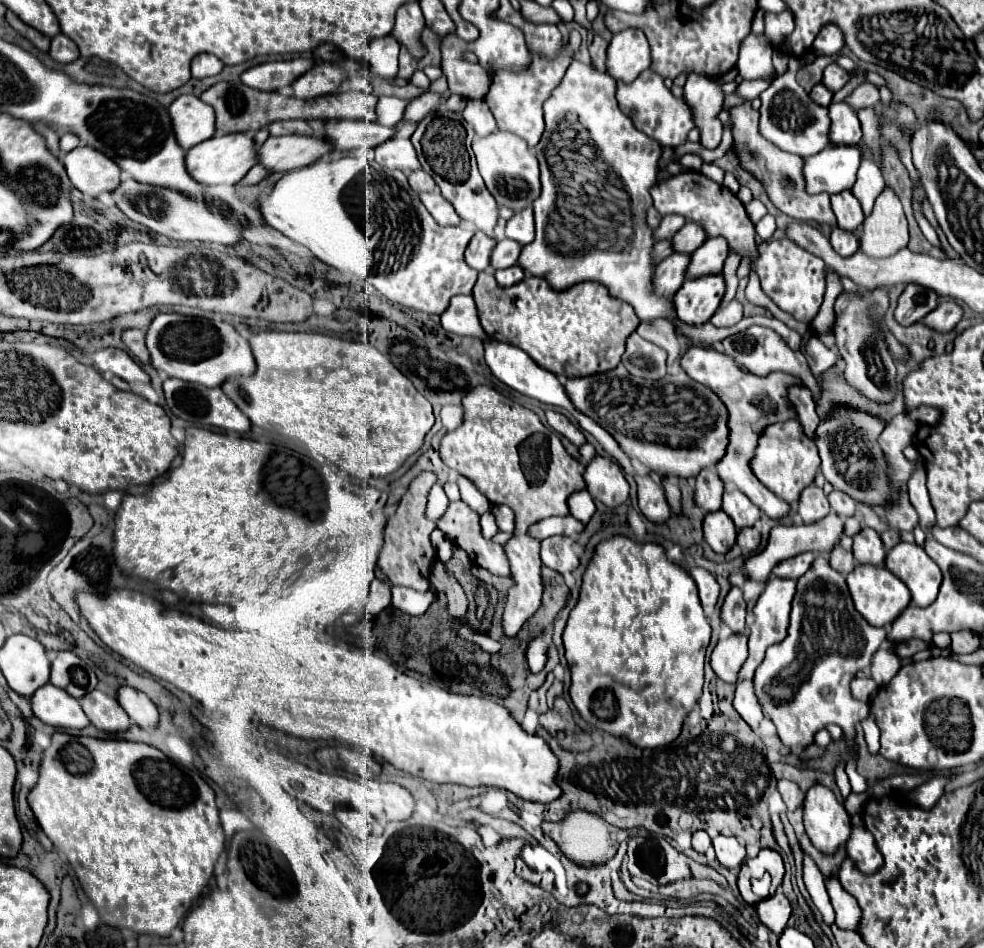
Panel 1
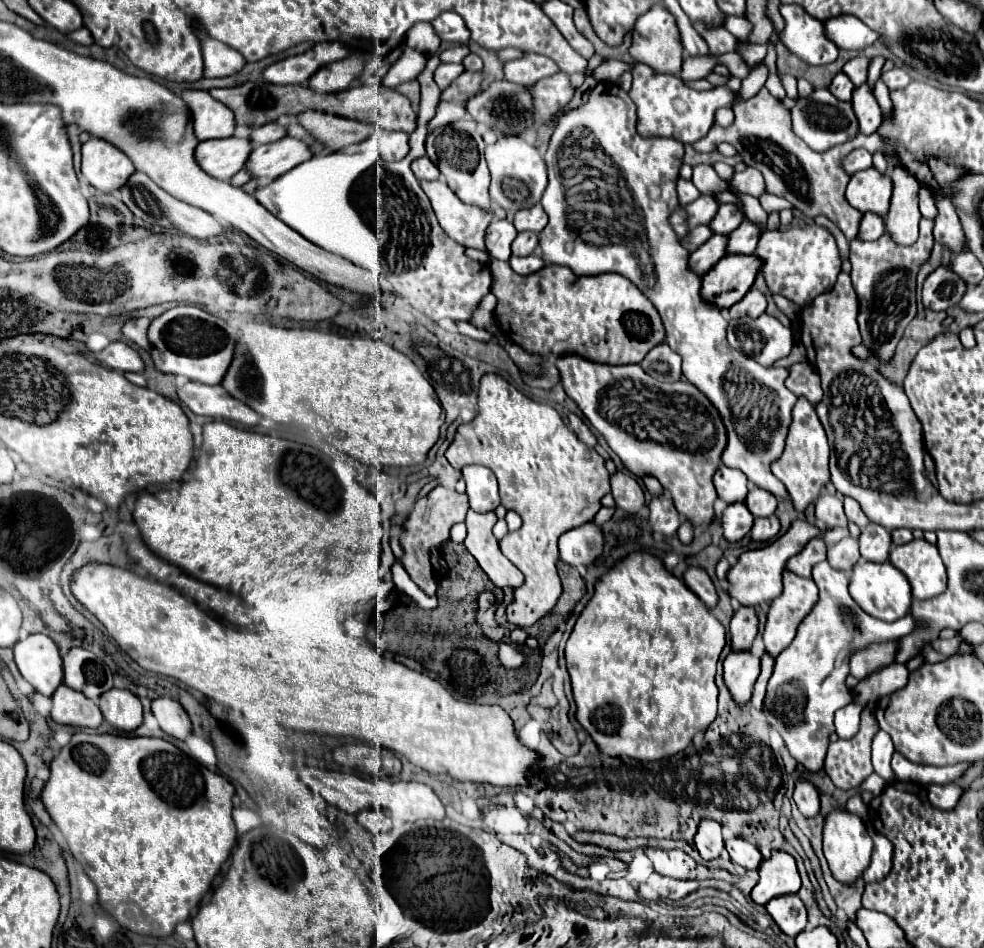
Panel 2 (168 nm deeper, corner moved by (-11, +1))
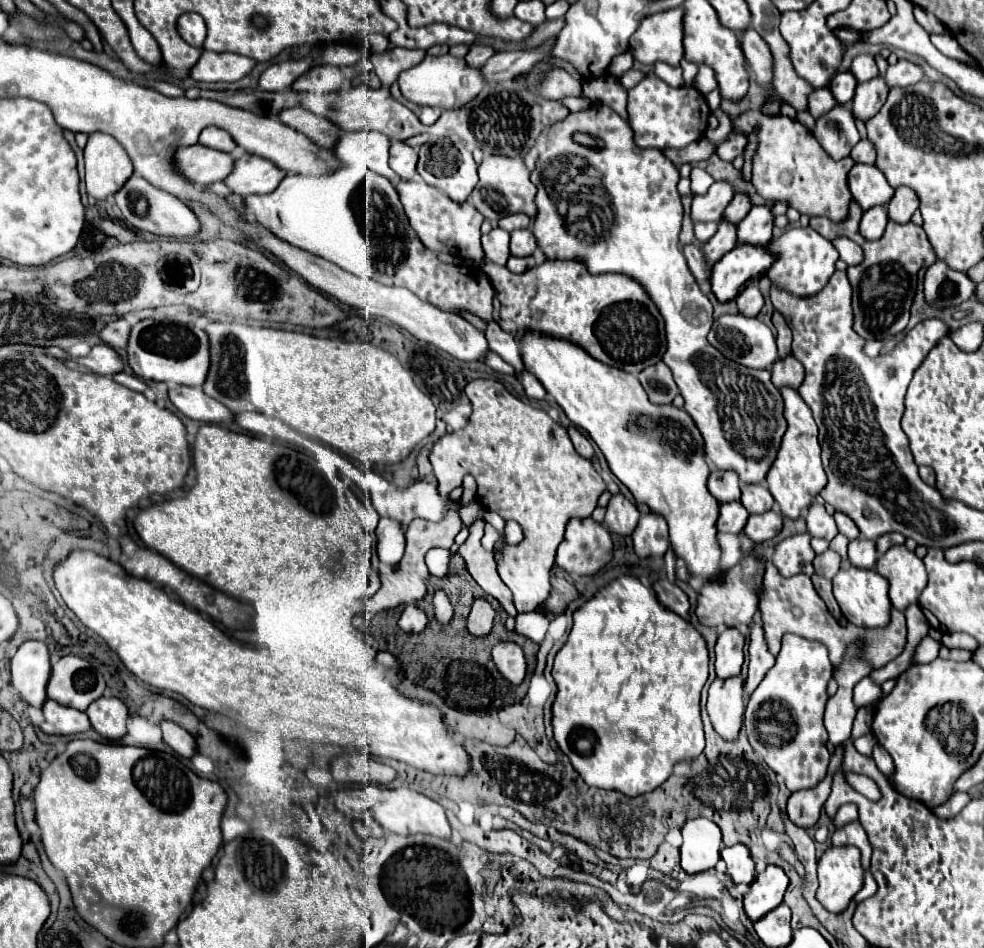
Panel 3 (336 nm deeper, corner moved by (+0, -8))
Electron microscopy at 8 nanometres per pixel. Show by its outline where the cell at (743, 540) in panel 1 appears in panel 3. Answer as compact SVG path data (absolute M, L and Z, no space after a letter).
M766 512L766 514L754 514L748 518L744 534L752 538L752 542L760 544L766 540L772 540L778 532L782 530L782 516L776 512Z

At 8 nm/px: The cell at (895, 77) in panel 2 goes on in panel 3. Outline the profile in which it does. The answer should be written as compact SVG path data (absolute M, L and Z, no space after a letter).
M898 60L898 64L888 66L884 80L890 88L894 88L894 86L912 86L912 84L920 82L922 78L924 78L924 74L918 66L914 66L912 62L906 62L906 60Z

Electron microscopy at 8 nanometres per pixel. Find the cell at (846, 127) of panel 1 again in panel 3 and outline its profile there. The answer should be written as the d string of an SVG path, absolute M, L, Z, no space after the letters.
M874 78L864 84L858 84L856 94L852 98L854 120L866 122L868 118L872 118L872 114L876 114L876 110L880 110L880 106L884 104L886 96L888 96L888 86L884 86L882 78Z

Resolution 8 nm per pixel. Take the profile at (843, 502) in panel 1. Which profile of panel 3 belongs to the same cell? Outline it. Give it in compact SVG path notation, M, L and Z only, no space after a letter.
M834 512L834 520L836 520L836 524L838 524L838 530L840 530L848 540L856 540L856 536L860 536L856 524L854 524L846 514Z

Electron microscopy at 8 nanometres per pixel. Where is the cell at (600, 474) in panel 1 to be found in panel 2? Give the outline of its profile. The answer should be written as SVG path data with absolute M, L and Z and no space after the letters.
M617 471L615 475L611 475L611 493L615 497L615 503L619 509L623 509L625 513L637 513L643 505L645 505L645 493L639 487L639 483L627 475Z

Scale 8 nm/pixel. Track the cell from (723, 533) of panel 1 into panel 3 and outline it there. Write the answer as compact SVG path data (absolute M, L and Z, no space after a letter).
M728 502L720 506L720 516L716 522L718 532L734 532L740 534L746 526L748 520L748 512L744 510L744 506L740 506L740 502Z

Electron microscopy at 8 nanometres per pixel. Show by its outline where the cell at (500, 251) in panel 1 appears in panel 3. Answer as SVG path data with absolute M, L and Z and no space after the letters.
M518 230L510 234L510 254L512 256L532 256L536 250L536 240L530 230Z

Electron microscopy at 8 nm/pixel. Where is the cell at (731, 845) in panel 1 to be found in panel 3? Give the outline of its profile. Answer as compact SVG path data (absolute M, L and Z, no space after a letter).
M736 844L730 848L722 848L720 852L722 860L726 862L726 872L732 876L736 884L752 884L754 880L754 862L750 858L750 852L746 846Z

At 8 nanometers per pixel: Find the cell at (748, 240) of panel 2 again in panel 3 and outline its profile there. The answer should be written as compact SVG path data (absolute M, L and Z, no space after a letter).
M754 206L738 224L738 244L766 246L772 240L772 220L770 206Z

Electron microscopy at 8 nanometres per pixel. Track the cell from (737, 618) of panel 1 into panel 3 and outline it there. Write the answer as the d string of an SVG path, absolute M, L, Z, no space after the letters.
M724 628L716 642L716 674L720 678L738 676L742 668L744 634L738 628Z

